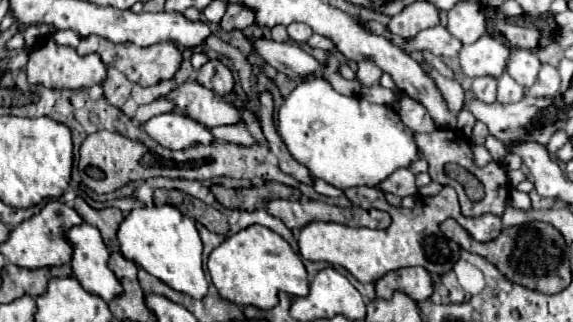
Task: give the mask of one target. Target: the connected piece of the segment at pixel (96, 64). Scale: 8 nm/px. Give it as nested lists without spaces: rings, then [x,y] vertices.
[[[43,38],[31,52],[29,52],[29,62],[25,66],[27,78],[31,84],[43,84],[47,88],[89,88],[93,84],[101,84],[105,80],[105,64],[97,54],[89,56],[79,56],[73,48],[69,46],[57,46],[53,38]]]

